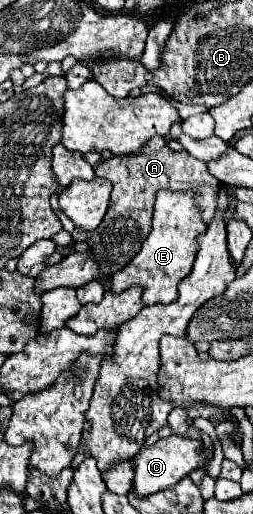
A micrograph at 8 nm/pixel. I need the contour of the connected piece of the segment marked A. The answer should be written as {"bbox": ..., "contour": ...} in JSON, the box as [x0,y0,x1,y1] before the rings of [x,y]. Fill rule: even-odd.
{"bbox":[71,137,221,277],"contour":[[[153,137],[137,155],[113,155],[101,161],[95,167],[95,175],[109,179],[113,183],[113,193],[109,201],[107,215],[101,225],[93,231],[75,229],[71,235],[75,241],[87,241],[95,253],[95,259],[105,277],[121,271],[131,257],[135,257],[151,231],[151,213],[155,205],[157,191],[175,189],[175,191],[195,191],[193,201],[203,217],[203,223],[211,223],[215,217],[215,205],[219,201],[221,185],[211,177],[207,163],[191,157],[187,151],[175,153],[169,149],[163,137]]]}

